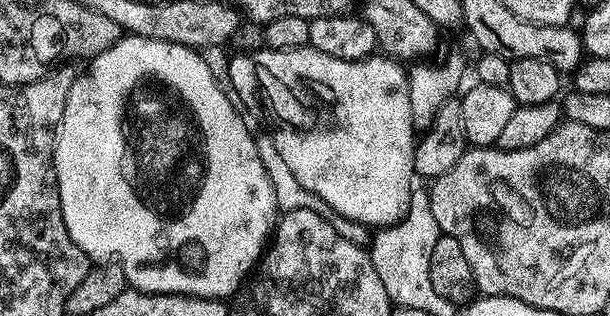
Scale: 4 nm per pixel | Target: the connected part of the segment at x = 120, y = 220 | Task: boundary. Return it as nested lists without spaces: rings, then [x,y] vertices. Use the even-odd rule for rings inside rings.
[[[132,34],[120,38],[117,44],[113,44],[113,48],[90,59],[88,66],[91,67],[84,74],[82,71],[69,88],[63,119],[57,127],[55,178],[59,182],[65,228],[73,244],[81,247],[88,258],[99,264],[118,264],[125,272],[128,283],[144,294],[185,294],[189,298],[227,300],[248,281],[249,275],[262,259],[277,225],[277,207],[274,186],[258,156],[252,131],[247,131],[247,126],[243,123],[244,115],[237,109],[228,91],[219,87],[210,64],[199,54],[202,53],[198,49],[189,46],[165,40],[149,40]]]

